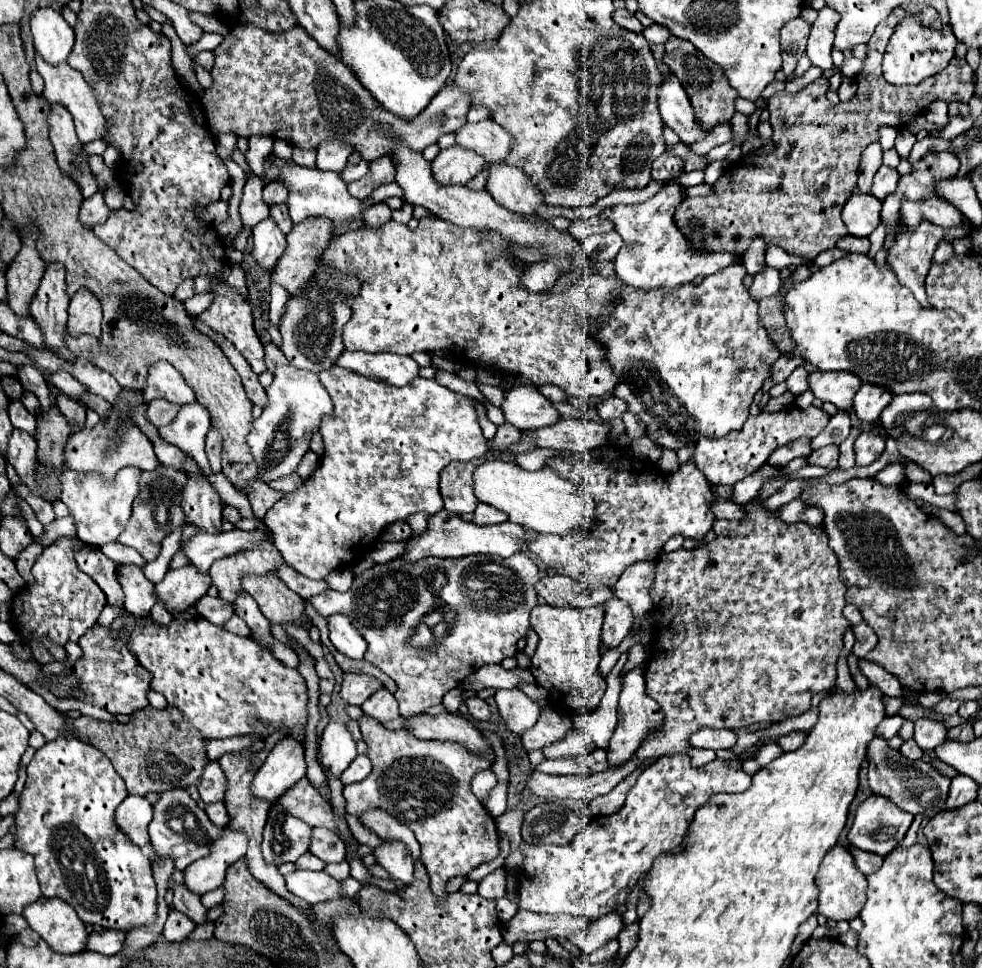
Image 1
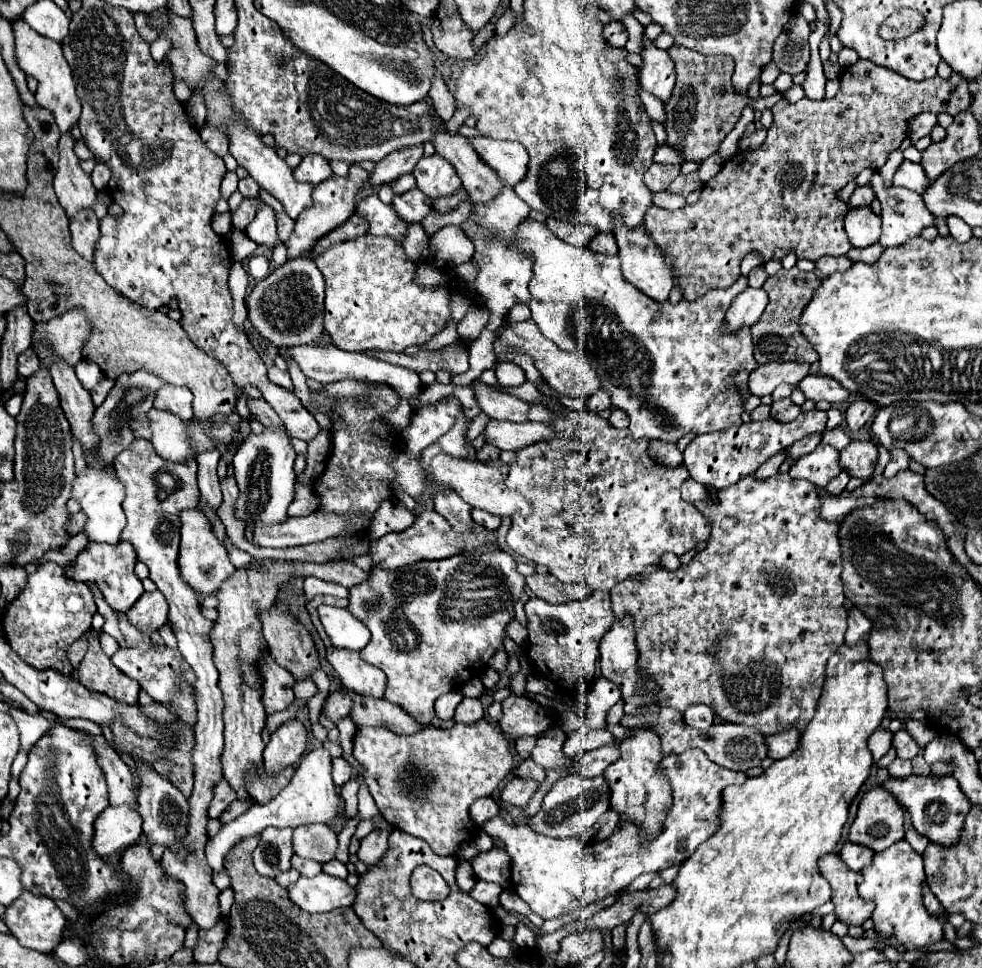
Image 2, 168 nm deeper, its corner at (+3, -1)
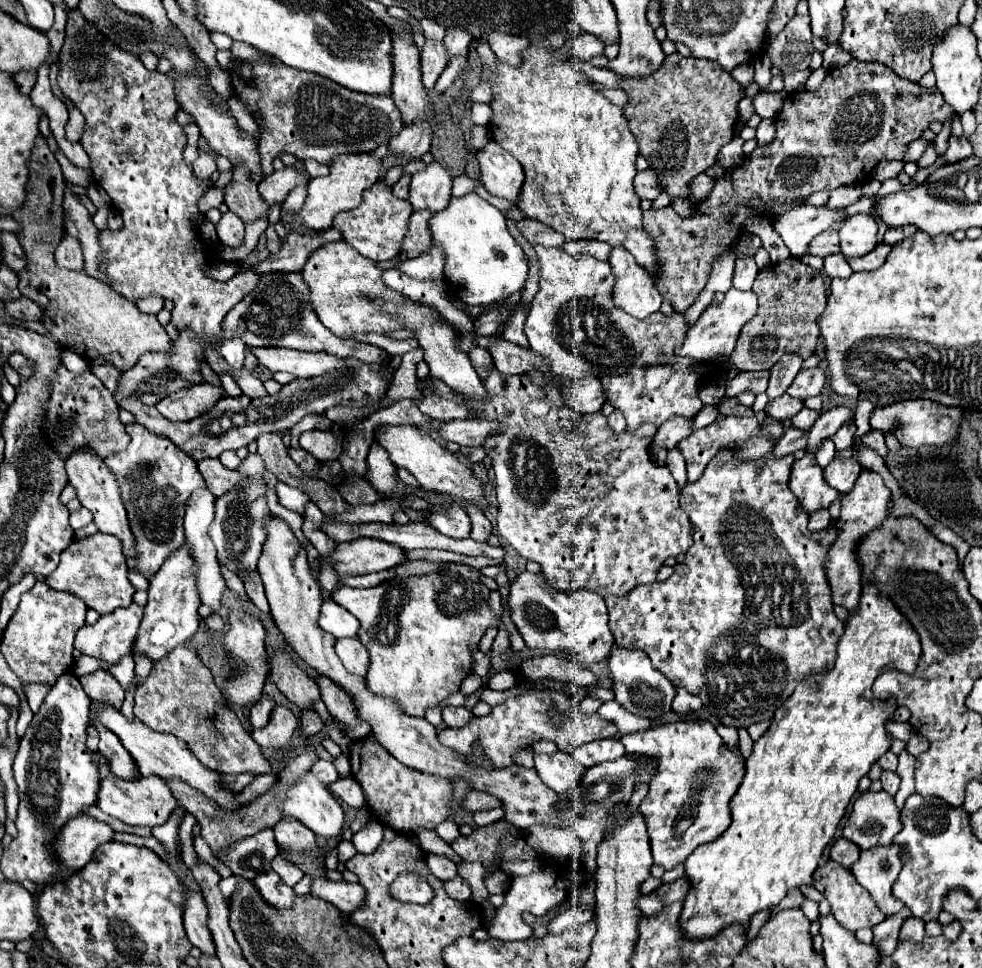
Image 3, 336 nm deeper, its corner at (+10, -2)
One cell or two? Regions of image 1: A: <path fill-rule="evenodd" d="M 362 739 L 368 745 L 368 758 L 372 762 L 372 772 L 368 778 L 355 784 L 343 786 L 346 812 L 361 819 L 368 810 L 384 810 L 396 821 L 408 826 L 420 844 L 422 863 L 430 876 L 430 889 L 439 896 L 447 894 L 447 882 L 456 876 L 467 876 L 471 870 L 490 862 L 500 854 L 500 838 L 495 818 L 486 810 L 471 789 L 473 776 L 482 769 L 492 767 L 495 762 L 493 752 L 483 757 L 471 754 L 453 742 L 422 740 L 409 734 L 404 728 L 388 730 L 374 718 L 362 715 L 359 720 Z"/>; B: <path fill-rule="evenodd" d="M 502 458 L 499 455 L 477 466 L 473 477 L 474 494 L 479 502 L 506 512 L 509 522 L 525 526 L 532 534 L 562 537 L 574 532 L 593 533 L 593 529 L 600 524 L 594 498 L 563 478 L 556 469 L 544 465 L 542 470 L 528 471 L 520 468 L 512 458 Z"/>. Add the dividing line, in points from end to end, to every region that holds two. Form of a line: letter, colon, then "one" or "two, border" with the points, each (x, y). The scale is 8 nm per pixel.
A: one
B: one

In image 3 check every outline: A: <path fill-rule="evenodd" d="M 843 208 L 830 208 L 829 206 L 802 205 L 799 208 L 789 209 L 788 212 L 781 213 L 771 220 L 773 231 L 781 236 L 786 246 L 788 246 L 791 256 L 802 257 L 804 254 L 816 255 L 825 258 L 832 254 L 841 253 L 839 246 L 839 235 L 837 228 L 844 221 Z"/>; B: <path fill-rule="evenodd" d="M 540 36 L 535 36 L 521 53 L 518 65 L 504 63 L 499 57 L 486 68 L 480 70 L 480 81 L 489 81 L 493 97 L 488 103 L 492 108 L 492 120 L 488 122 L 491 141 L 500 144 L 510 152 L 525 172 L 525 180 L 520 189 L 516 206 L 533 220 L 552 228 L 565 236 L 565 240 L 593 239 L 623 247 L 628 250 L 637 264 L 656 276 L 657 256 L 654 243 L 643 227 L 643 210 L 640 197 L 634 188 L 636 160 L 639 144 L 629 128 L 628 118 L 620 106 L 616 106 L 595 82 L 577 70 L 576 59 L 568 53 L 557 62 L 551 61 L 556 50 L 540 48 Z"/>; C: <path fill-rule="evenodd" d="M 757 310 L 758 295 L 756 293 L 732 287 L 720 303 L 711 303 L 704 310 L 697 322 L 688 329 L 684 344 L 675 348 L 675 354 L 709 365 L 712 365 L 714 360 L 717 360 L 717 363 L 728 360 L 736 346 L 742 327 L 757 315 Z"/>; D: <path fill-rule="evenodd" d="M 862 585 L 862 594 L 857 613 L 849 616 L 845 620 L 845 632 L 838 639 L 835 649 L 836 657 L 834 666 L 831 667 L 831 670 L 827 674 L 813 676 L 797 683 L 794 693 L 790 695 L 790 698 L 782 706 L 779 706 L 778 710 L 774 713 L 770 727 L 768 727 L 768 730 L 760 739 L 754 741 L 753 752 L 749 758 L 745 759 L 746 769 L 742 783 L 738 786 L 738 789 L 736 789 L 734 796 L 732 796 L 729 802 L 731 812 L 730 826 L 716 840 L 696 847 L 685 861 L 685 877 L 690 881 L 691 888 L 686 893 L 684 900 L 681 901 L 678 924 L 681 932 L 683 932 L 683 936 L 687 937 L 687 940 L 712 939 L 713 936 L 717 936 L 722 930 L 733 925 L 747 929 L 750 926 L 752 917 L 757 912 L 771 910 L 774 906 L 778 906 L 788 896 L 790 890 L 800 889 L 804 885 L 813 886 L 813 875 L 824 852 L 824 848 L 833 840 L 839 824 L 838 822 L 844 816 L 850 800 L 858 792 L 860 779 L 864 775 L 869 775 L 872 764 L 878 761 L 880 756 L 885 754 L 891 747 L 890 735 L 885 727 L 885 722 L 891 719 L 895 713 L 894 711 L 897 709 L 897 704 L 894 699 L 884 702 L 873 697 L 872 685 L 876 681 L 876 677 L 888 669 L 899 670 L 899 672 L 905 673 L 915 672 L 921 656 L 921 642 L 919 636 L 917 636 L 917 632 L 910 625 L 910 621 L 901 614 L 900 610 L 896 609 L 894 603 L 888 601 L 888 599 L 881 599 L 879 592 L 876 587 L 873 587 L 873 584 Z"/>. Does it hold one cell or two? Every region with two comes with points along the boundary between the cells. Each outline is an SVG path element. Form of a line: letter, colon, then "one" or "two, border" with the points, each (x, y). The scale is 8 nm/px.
A: two, border (836, 228), (828, 228), (820, 232), (807, 245), (807, 253)
B: one
C: one
D: one

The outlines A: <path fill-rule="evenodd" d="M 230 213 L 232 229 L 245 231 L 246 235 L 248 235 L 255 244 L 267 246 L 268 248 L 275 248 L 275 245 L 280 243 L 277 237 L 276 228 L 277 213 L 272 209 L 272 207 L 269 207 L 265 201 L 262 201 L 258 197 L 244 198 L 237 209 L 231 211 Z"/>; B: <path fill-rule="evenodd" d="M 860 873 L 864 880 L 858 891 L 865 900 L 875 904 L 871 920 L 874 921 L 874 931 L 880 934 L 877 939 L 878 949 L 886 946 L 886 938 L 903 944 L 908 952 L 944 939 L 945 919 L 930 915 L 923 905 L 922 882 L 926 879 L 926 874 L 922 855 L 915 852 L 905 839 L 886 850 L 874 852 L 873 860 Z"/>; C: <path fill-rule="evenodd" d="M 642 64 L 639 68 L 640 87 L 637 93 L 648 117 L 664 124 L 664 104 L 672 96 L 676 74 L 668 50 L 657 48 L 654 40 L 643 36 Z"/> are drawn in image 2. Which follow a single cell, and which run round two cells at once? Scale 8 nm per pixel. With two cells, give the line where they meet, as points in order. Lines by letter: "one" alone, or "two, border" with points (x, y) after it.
A: two, border (258, 198), (255, 214), (244, 228), (245, 230)
B: one
C: two, border (640, 86), (654, 94), (664, 103)

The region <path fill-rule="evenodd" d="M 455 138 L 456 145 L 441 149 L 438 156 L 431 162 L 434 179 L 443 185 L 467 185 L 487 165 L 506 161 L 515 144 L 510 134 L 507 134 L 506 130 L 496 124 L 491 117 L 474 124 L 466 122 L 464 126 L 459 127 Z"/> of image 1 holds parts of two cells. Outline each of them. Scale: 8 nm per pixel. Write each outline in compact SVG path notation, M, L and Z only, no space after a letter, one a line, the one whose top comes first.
M491 117L480 120L480 122L466 122L459 127L455 133L456 143L474 150L477 154L484 156L487 165L503 163L515 142L504 128L496 124Z
M456 143L450 148L441 149L431 162L434 179L443 185L467 185L476 177L487 161L474 150Z

